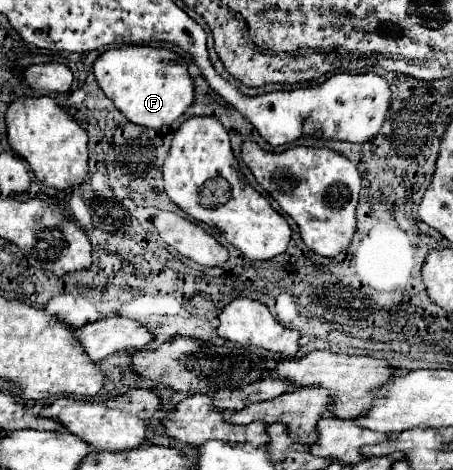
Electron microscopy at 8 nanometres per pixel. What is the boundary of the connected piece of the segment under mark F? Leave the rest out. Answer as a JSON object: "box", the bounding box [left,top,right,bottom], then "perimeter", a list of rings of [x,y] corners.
{"box":[94,45,194,127],"perimeter":[[[124,45],[108,49],[94,61],[94,75],[122,115],[144,127],[172,125],[194,101],[194,79],[188,73],[188,65],[180,55],[164,47]]]}

